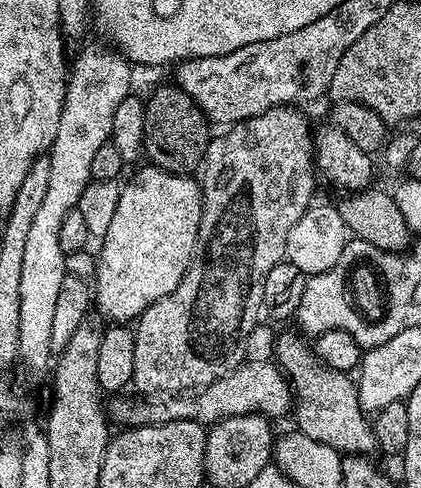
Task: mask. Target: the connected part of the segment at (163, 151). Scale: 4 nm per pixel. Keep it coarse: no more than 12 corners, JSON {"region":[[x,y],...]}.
{"region":[[180,86],[145,102],[143,154],[172,174],[200,171],[211,123]]}

